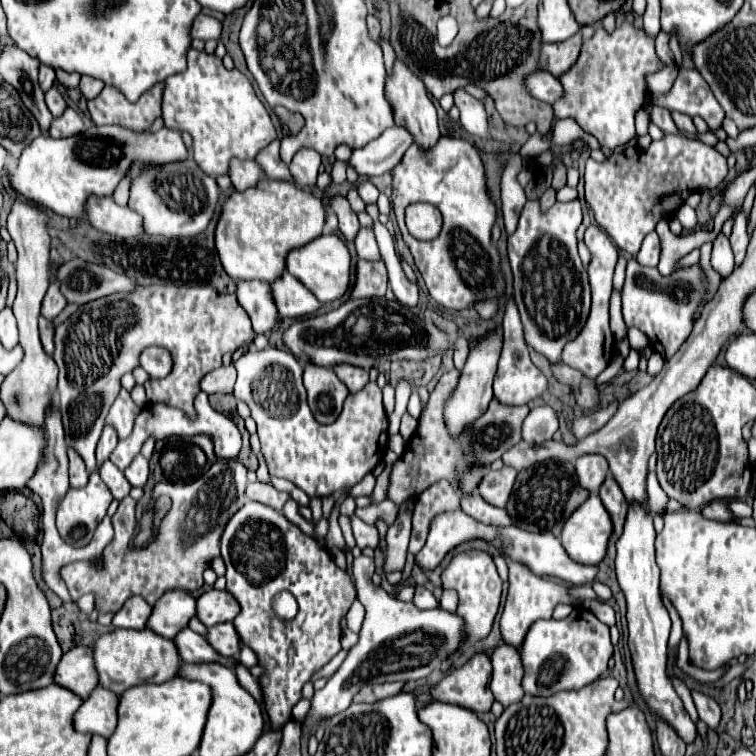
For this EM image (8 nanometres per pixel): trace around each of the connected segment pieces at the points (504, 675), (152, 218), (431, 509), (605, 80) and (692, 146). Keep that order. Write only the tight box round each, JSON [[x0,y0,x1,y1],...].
[[491,644,525,708],[127,158,219,238],[409,482,459,554],[551,22,665,150],[585,134,727,254]]

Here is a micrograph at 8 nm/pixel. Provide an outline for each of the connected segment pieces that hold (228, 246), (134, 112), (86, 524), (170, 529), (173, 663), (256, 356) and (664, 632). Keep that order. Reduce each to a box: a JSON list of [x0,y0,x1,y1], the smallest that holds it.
[[215,178,325,282],[87,84,163,132],[57,472,113,546],[61,460,247,614],[93,630,179,694],[233,348,389,498],[615,504,697,744]]

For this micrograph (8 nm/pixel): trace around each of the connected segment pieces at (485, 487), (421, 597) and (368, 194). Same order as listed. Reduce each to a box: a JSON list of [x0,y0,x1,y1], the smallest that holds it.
[[477,466,517,508],[415,586,439,610],[357,180,379,204]]

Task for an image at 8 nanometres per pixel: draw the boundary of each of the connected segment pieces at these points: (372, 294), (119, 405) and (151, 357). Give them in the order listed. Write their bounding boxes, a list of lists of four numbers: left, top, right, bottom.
[[349,260,387,298],[105,390,139,440],[141,348,173,378]]

